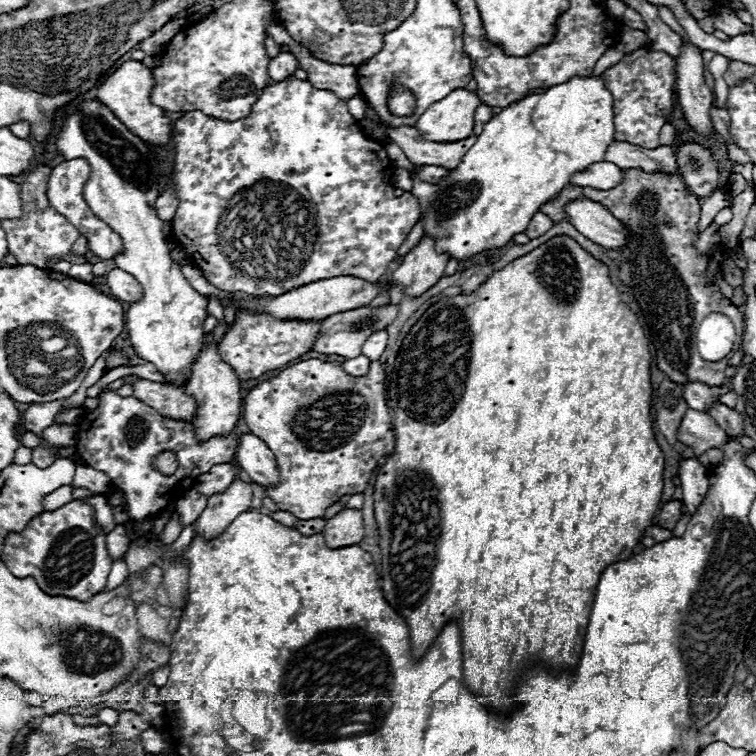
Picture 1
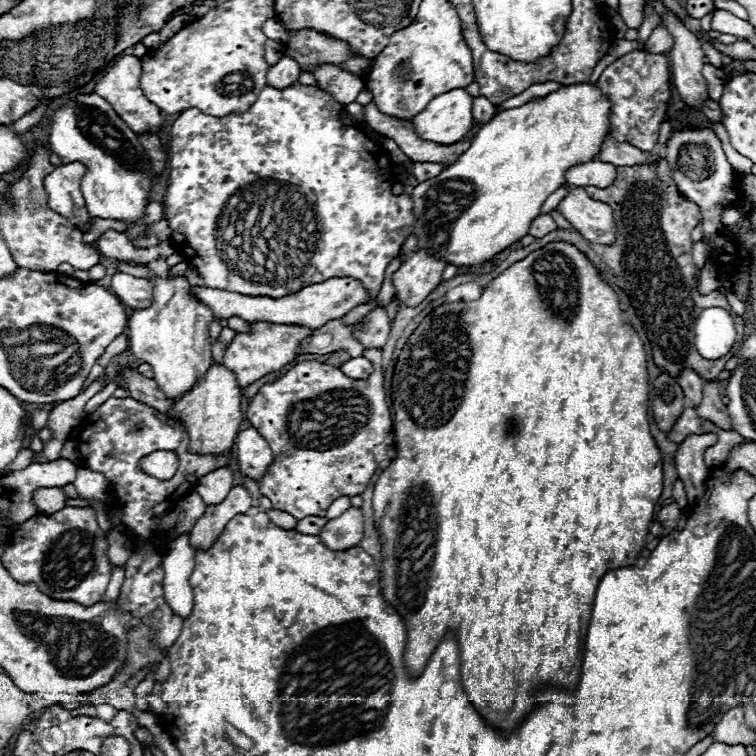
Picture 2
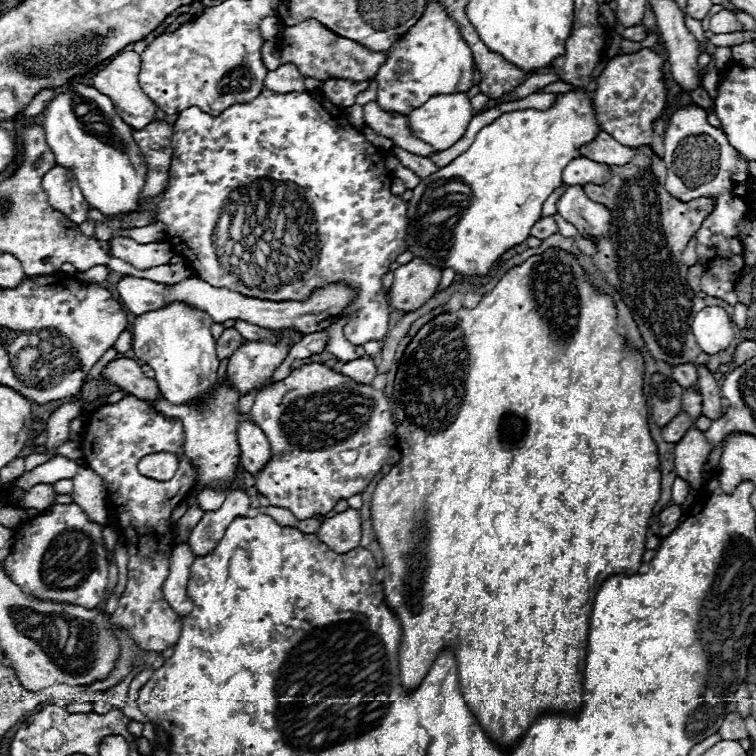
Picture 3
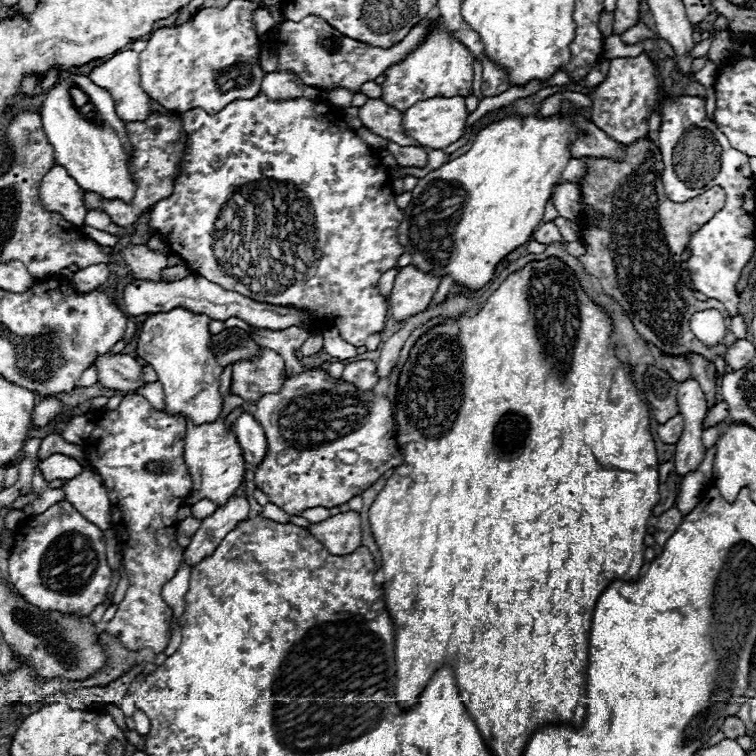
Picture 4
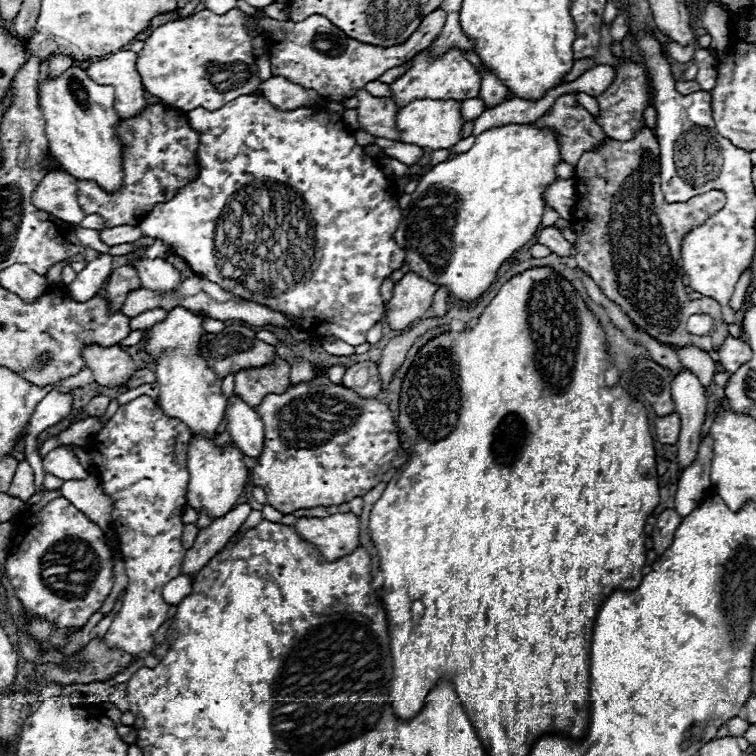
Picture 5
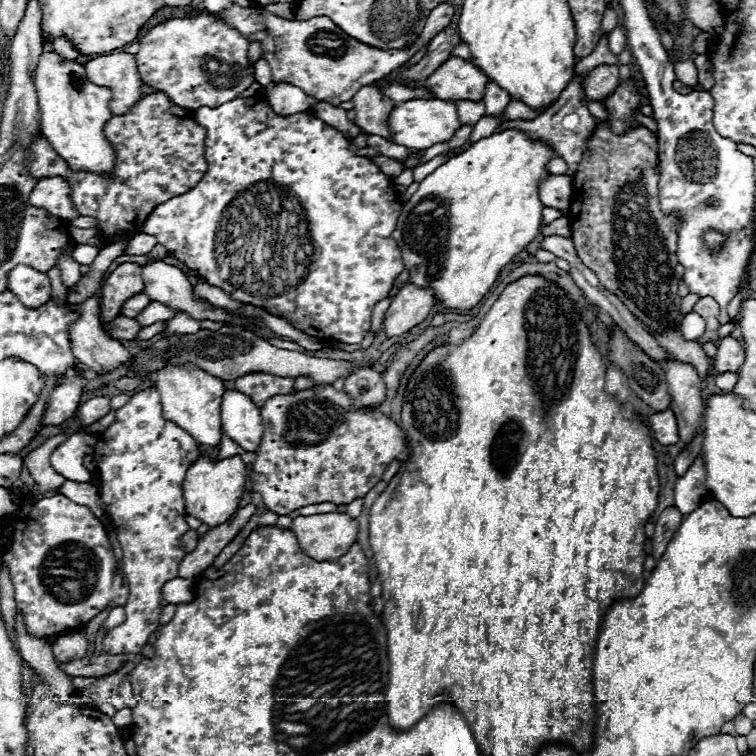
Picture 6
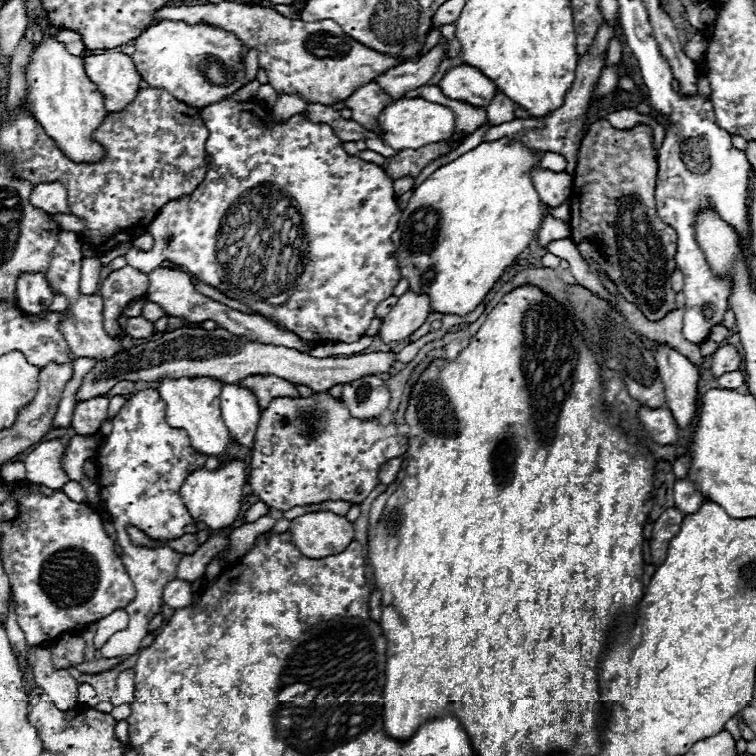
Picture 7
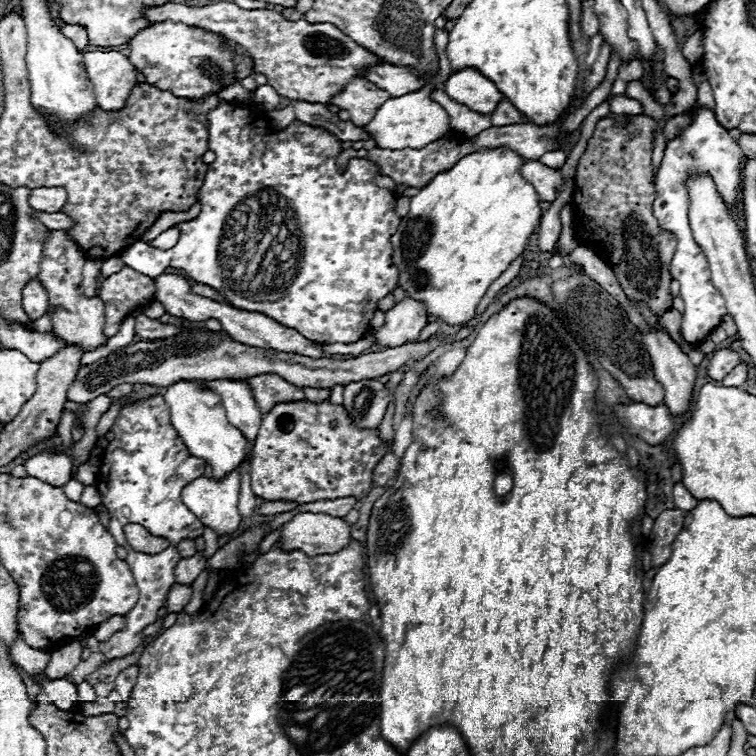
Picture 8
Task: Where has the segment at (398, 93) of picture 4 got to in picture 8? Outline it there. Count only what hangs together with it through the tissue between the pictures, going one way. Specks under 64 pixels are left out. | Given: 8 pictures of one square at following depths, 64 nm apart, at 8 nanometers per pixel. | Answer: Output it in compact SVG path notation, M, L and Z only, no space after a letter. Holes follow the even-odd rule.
M464 68L450 74L448 80L444 82L444 92L452 100L482 114L492 114L500 98L504 98L498 92L496 84L486 80L486 76L482 76L474 68Z

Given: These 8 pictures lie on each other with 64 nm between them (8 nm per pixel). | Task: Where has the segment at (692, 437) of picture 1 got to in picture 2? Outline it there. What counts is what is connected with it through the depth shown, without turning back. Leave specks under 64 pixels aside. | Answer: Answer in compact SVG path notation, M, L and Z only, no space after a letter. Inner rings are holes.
M686 408L686 412L682 412L682 416L678 418L678 422L676 422L674 428L670 430L668 440L680 444L680 442L684 442L690 434L698 434L698 436L700 436L700 434L706 434L706 432L702 430L702 422L704 422L704 418L700 418L694 408Z

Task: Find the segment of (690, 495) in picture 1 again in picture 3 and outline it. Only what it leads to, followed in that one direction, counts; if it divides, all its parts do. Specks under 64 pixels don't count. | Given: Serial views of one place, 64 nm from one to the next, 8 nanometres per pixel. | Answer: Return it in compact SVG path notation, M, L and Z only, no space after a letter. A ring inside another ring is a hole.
M690 428L690 432L686 432L686 436L676 444L676 474L686 480L694 492L698 492L704 484L704 464L710 450L710 440L696 428Z

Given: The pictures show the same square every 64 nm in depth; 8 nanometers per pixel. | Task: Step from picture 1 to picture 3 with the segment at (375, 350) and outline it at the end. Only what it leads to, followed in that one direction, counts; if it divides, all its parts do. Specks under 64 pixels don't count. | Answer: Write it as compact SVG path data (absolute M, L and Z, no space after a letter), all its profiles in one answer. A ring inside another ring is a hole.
M262 90L250 104L234 104L220 116L210 116L202 112L200 108L192 106L178 114L178 120L174 122L172 132L172 164L170 164L170 180L168 188L158 202L156 220L166 224L166 238L172 244L174 252L188 260L188 264L194 268L194 272L206 280L208 284L214 284L218 288L230 288L232 292L242 292L244 296L258 296L262 300L304 300L312 288L324 286L328 282L348 282L354 284L358 290L358 298L346 308L344 316L350 312L358 314L344 326L344 336L352 344L366 344L370 340L384 340L388 334L388 316L390 316L390 302L382 288L382 278L388 272L388 266L406 252L406 228L408 228L408 202L404 202L400 196L394 196L390 192L390 184L394 180L392 172L386 168L386 156L380 148L372 146L348 120L346 110L342 106L332 104L328 98L316 94L316 92L288 92L278 94L272 90Z

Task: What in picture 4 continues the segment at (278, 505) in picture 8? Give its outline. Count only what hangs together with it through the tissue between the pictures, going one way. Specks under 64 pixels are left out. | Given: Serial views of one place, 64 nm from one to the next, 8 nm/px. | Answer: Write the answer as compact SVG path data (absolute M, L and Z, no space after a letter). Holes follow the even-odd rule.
M230 496L222 508L206 516L184 552L186 562L194 566L206 556L210 556L218 548L218 544L224 540L226 532L230 532L230 528L234 528L240 520L248 518L248 510L250 510L250 504L246 498Z

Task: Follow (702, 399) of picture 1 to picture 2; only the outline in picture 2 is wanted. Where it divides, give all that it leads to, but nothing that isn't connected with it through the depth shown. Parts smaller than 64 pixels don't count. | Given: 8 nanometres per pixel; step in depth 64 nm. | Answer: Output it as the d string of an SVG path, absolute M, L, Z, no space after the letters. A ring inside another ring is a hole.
M690 370L682 372L676 380L678 380L678 384L682 386L686 400L688 400L694 408L698 408L700 402L702 402L702 396L704 396L704 380L702 380L696 372L690 372Z

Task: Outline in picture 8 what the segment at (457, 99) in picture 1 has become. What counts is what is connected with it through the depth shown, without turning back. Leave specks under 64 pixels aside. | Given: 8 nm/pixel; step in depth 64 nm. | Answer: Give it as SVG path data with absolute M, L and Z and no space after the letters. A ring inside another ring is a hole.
M422 88L418 92L410 92L406 96L386 100L386 104L382 104L382 108L378 108L374 120L370 124L366 124L364 128L376 138L380 148L388 148L388 150L416 148L418 150L438 138L448 136L450 116L440 104L432 102L426 94L426 88Z

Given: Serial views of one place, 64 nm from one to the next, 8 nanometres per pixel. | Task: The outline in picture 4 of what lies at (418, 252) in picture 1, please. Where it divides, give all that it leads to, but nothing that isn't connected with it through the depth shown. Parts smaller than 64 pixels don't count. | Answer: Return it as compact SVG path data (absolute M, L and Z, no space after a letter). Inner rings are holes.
M416 266L400 268L394 280L392 294L388 298L388 312L394 320L406 320L408 316L414 316L428 308L432 302L432 296L440 284L440 278L436 278L430 272L422 272Z

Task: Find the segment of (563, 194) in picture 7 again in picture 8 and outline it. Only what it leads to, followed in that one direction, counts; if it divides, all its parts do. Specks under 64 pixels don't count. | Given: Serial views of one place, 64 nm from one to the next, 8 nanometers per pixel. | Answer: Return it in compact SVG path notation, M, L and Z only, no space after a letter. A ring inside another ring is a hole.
M528 160L522 166L522 176L536 188L538 198L544 202L554 202L564 184L560 170L548 168L548 166L540 164L538 160Z

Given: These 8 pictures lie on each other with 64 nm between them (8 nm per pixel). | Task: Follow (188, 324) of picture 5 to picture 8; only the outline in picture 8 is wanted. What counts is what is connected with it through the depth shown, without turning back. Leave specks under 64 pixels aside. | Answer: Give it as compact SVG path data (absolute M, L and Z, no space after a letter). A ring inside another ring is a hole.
M182 380L166 386L162 390L162 396L170 408L170 422L182 436L190 454L204 458L212 466L216 478L222 478L224 474L242 464L248 440L242 436L242 432L238 432L232 424L228 424L220 396L214 390L204 388L200 382Z

